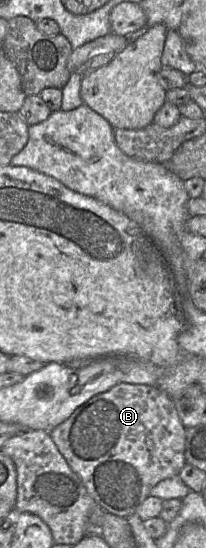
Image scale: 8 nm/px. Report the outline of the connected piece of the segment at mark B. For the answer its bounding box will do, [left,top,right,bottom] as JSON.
[49,383,186,518]

